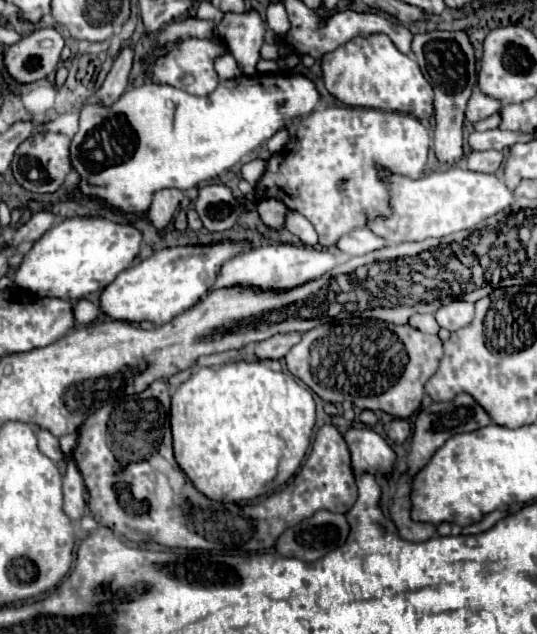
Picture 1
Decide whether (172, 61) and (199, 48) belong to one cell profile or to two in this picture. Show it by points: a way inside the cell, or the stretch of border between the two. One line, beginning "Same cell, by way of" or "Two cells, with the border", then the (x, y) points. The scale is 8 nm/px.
Same cell, by way of (175, 53)

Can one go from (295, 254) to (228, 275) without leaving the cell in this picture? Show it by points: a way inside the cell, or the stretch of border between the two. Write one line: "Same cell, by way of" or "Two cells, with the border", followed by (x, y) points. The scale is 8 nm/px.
Same cell, by way of (278, 258)

